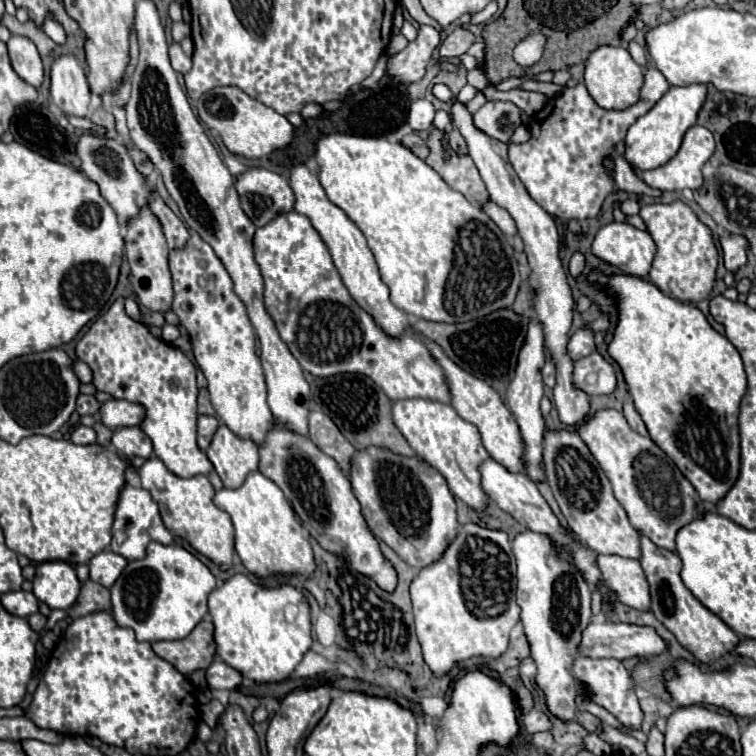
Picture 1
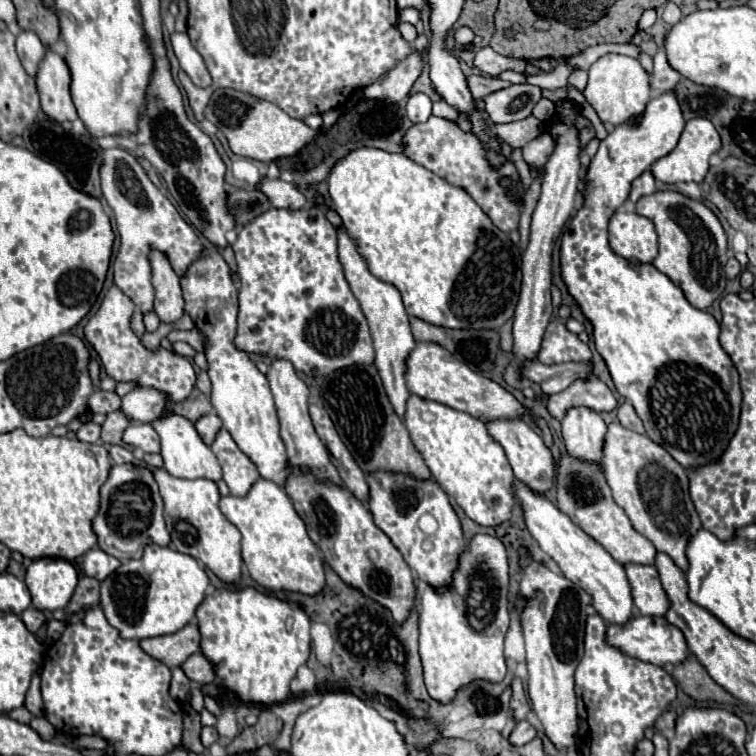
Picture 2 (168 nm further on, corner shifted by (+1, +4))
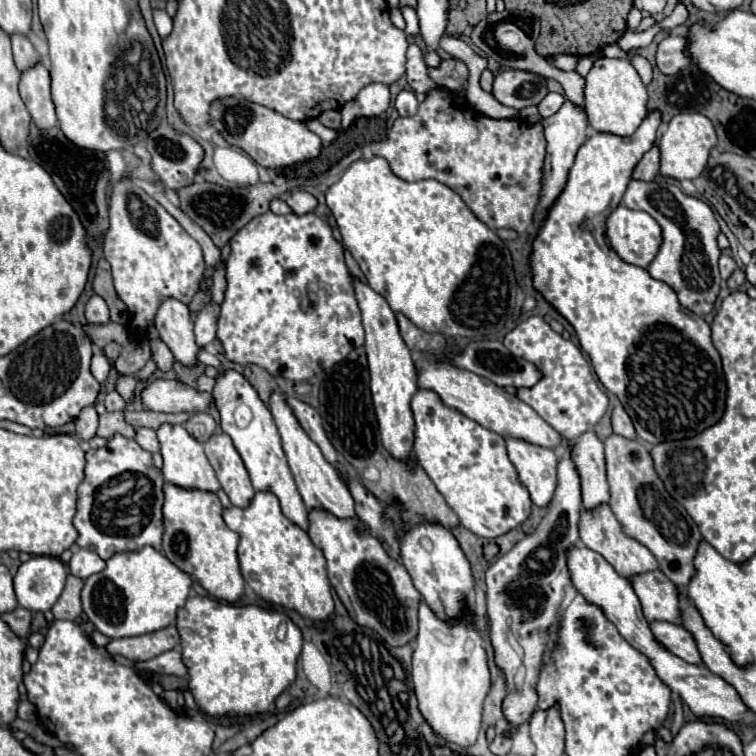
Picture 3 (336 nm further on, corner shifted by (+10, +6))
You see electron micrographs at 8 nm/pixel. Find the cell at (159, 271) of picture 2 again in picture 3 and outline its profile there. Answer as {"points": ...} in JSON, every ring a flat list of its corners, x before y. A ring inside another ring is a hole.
{"points":[[166,299,156,313,156,329,178,363,186,367,198,365,198,353,202,347,196,343,194,317,188,305,178,299]]}

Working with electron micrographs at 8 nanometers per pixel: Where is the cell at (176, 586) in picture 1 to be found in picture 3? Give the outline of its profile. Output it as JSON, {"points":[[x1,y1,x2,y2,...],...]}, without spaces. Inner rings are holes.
{"points":[[152,547,132,553,116,553,106,561,104,571,84,581,82,609,88,621,110,639,144,635,176,621,176,611,184,607,190,585,190,575,180,571]]}

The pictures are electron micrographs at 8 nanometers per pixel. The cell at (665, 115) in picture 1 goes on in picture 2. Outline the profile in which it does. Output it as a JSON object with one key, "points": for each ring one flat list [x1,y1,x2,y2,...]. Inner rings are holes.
{"points":[[675,91,653,97,645,111,627,123,617,125,601,143,589,163,585,207,577,211,561,241,561,275,569,293,593,323,595,349,605,359,615,389,633,403,649,439,659,443,677,463,687,469,717,463,733,439,739,423,741,387,739,373,719,343,719,323,703,309,693,307,673,281,653,265,631,263,617,257,607,243,607,221,629,197,631,181,647,171,657,159,669,155,685,127,685,117]]}

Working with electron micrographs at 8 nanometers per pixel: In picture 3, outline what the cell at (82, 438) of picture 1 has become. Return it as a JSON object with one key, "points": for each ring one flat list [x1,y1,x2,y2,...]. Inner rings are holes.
{"points":[[94,407,82,409,80,415,74,419,74,423,76,423,76,437,80,437,84,441,90,441,96,435,96,429,98,429,96,409]]}

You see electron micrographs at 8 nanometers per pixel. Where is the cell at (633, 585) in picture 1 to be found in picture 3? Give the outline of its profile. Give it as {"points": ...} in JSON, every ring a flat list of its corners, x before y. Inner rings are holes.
{"points":[[650,571,634,577,632,587,648,621,668,621,676,625,682,623,678,603,680,591,662,571]]}

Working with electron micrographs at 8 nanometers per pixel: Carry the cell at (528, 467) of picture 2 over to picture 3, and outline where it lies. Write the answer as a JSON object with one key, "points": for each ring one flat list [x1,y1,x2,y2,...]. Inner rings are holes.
{"points":[[506,439,510,461,514,463,520,483,528,489,532,503,548,507,556,489,558,457,552,449,538,447,520,439]]}

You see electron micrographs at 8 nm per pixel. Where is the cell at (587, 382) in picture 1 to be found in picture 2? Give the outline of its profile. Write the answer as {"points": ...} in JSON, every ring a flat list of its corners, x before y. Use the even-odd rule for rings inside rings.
{"points":[[533,361,533,363,525,363,523,375,531,381,537,381,543,387,545,395,553,395,565,391,565,387,569,387,577,379,589,381,593,375,593,363,581,361,581,363,543,365,539,361]]}

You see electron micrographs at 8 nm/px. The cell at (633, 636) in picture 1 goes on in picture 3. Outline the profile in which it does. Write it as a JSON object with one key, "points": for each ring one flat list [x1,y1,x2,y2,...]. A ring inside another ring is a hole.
{"points":[[654,621,650,623,650,629,654,633,654,637,674,655,682,657,688,663,696,663,702,665,702,657,698,653,696,641,692,637,692,633,688,629,684,629,682,625,674,625,674,623,666,623,666,621]]}

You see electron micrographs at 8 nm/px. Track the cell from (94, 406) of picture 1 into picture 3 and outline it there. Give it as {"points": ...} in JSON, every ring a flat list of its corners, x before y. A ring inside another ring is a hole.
{"points":[[110,391,106,397,106,409,108,411,124,411,124,407,126,407,124,399,116,391]]}

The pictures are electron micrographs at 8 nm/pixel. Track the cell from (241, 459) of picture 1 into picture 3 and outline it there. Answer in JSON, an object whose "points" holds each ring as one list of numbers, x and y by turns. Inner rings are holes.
{"points":[[216,433,204,443,204,451,232,505,248,507,256,491,232,439,226,433]]}

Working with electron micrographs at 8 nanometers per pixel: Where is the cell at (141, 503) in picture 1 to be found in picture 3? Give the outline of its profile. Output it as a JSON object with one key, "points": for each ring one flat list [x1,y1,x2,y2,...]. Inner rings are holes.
{"points":[[112,435,106,447,86,451,84,481,78,485,78,511,74,527,78,529,76,545,94,549,104,561,114,553,138,551,146,545,156,551,162,549,162,503,164,477,154,467,152,455,144,451,134,439]]}

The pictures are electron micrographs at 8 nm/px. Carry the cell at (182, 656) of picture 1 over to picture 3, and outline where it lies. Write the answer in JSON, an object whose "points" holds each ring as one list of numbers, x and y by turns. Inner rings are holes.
{"points":[[174,625,164,627,160,631,154,633,146,633,146,635,138,635,138,637,126,637,126,639,112,639,106,645,106,651,110,655,120,655,126,659,134,659,134,661,146,661,146,659,154,659,156,655,170,651,178,645,180,637]]}

